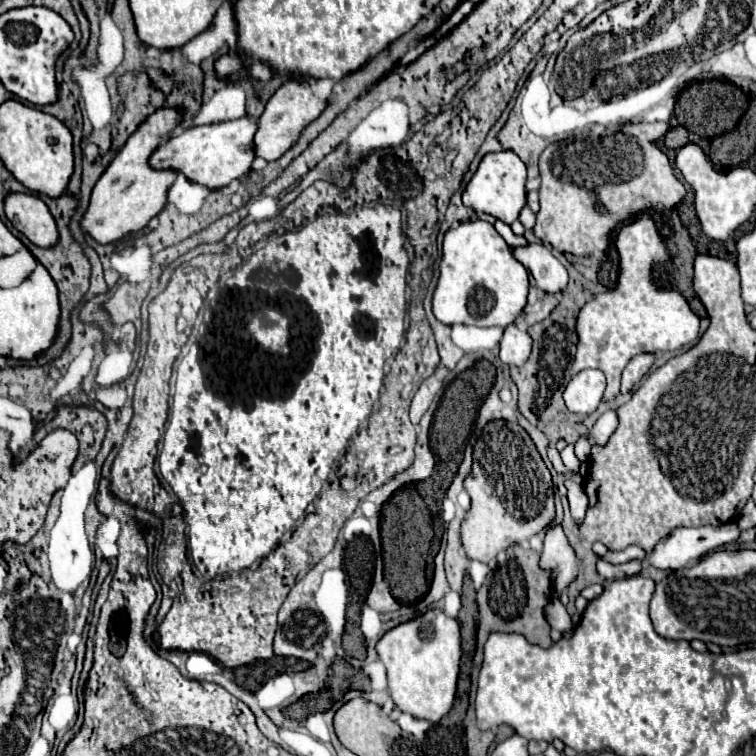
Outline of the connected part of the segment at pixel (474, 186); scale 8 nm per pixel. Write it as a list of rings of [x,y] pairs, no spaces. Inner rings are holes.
[[[512,151],[488,153],[478,165],[478,171],[466,185],[462,193],[462,201],[466,207],[474,209],[476,213],[490,213],[504,223],[514,223],[520,217],[522,207],[526,205],[526,165],[522,159]]]

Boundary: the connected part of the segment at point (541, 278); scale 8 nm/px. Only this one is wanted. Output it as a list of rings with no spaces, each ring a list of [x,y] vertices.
[[[530,243],[514,249],[514,257],[530,271],[536,285],[546,293],[560,293],[568,285],[568,271],[564,265],[542,245]]]

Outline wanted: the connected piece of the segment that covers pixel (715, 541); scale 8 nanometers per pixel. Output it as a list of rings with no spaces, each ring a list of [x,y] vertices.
[[[726,523],[726,525],[718,525],[718,527],[704,525],[704,527],[692,527],[692,529],[680,527],[680,529],[674,529],[668,537],[664,537],[664,539],[658,541],[658,545],[654,547],[654,551],[646,557],[646,563],[652,565],[652,567],[656,567],[656,569],[682,569],[682,567],[690,567],[702,555],[712,553],[712,551],[716,551],[722,545],[736,543],[738,537],[740,537],[738,523]]]

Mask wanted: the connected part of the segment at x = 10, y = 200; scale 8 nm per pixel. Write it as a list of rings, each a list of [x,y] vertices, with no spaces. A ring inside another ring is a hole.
[[[12,193],[6,197],[4,209],[8,221],[20,233],[24,233],[36,247],[48,249],[56,245],[56,241],[60,239],[56,221],[40,197],[26,193]]]

